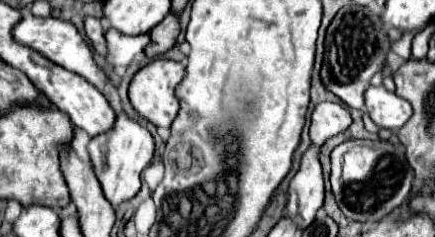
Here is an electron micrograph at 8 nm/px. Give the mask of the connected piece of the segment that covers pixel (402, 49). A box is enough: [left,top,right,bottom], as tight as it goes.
[392,34,414,60]

